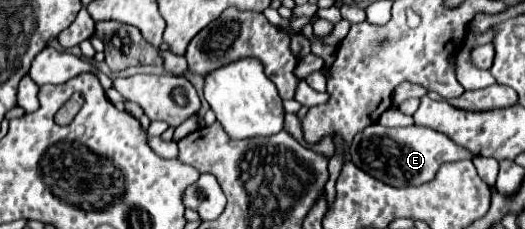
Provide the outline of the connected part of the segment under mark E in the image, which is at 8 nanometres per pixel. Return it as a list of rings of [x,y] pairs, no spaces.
[[[371,125],[363,133],[355,135],[355,141],[351,145],[351,161],[371,177],[383,181],[391,187],[407,187],[407,185],[423,185],[429,183],[439,167],[443,163],[459,161],[459,159],[471,159],[473,155],[455,145],[447,135],[437,133],[427,127],[399,127],[389,129],[383,125]]]

